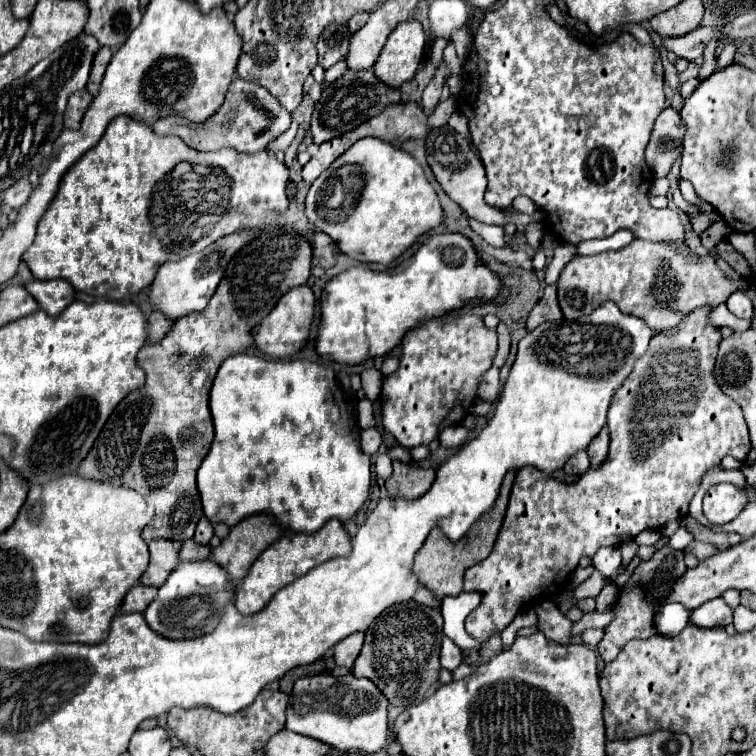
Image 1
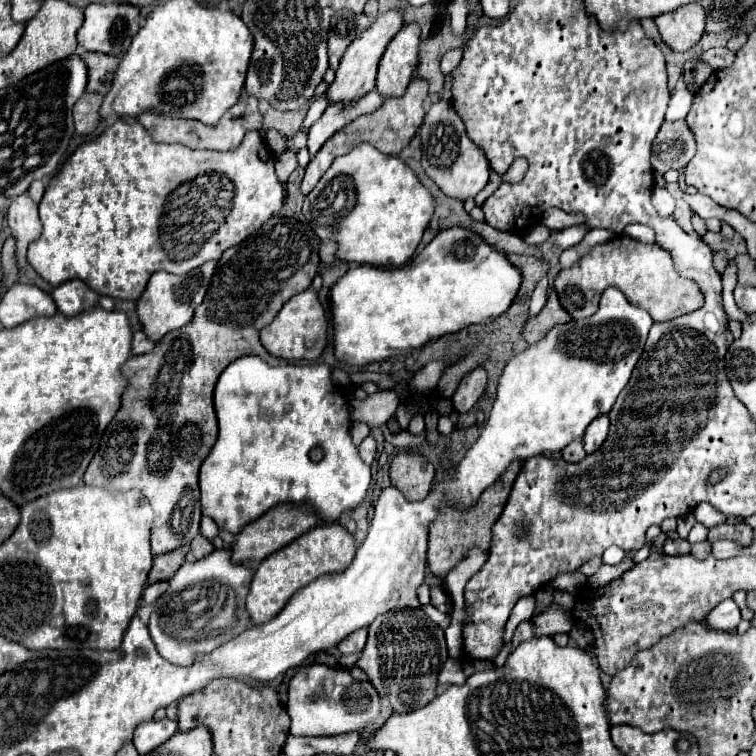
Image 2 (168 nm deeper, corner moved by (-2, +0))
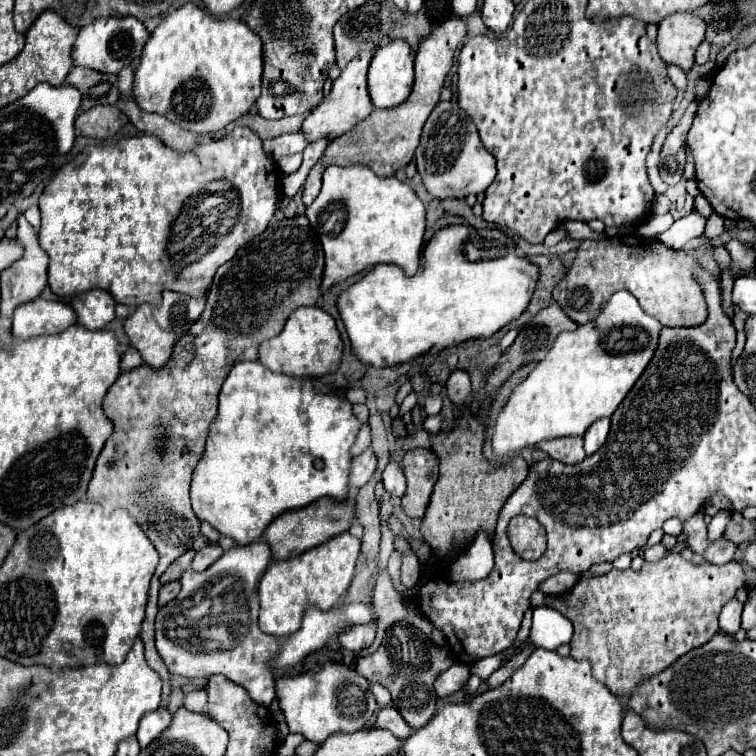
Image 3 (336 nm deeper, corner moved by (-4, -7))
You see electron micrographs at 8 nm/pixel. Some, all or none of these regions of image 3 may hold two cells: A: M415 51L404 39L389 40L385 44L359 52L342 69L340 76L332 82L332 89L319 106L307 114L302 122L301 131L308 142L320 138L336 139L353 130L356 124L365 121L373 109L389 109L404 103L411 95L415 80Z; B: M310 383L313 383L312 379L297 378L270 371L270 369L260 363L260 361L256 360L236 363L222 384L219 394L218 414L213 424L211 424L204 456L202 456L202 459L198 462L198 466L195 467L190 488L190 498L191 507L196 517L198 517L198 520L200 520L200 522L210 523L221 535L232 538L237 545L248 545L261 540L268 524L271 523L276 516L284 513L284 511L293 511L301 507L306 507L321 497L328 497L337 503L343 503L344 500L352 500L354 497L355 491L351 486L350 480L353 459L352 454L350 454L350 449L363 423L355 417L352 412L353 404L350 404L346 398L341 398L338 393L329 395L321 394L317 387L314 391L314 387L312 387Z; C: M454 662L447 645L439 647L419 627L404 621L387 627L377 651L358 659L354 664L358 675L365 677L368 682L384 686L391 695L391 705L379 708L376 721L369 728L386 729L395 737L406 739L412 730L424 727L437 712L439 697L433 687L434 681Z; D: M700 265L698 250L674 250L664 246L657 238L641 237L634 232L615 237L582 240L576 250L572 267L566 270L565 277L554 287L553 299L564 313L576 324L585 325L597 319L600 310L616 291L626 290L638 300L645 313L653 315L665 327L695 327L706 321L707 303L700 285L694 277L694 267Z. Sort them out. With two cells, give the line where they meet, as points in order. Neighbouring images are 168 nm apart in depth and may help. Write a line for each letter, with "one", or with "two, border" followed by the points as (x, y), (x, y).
A: two, border (377, 48), (369, 62), (366, 74), (367, 91), (371, 103), (375, 107)
B: one
C: two, border (390, 705), (402, 717), (412, 729)
D: one

